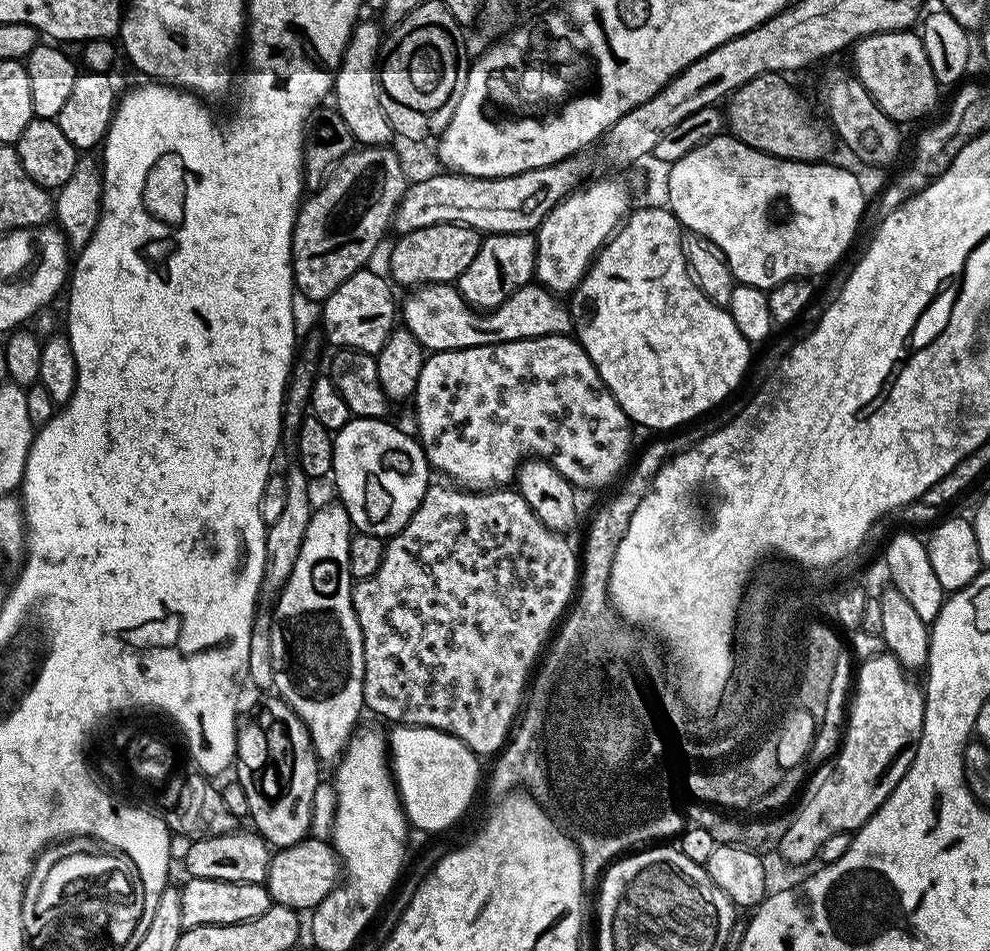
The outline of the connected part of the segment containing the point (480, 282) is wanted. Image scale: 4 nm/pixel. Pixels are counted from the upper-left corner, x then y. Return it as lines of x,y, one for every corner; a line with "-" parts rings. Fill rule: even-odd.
533,233
488,234
481,239
478,254
474,254
474,262
462,270
454,283
467,304
477,310
487,310
498,307
518,289
533,283
535,275
536,237

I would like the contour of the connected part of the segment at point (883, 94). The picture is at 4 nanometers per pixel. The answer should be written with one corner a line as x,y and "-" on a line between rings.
915,31
879,32
856,41
851,49
852,64
856,67
855,79
874,98
874,102
891,120
916,120
936,104
942,92
941,84
934,78
930,58
926,58
923,35

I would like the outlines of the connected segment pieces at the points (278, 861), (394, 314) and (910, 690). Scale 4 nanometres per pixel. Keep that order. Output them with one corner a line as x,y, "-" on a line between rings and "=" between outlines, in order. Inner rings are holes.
305,838
294,846
286,846
271,853
268,861
266,887
273,904
281,904
297,910
311,910
336,889
342,869
336,859
336,851
328,840
=
361,270
350,274
334,294
322,301
324,308
324,332
328,340
337,349
353,348
373,354
386,346
386,338
392,333
398,320
398,300
392,297
393,285
383,275
-
396,320
396,321
395,321
=
891,654
872,656
854,676
854,695
850,700
850,711
846,716
846,731
838,751
827,762
811,773
812,781
804,792
804,801
796,817
788,820
786,834
782,834
779,855
784,855
792,864
815,861
822,850
822,842
839,832
855,833
882,806
882,802
898,786
900,779
910,770
918,742
922,738
924,721
924,688
911,680
909,673

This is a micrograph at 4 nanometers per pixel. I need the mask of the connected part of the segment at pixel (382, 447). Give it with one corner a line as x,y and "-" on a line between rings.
353,418
346,426
342,426
338,438
334,439
334,462
330,477
331,483
336,483
339,503
343,504
353,529
381,538
397,536
404,529
414,510
418,510
430,483
430,465
419,439
412,434
407,436
402,429
395,428
388,422
384,418

